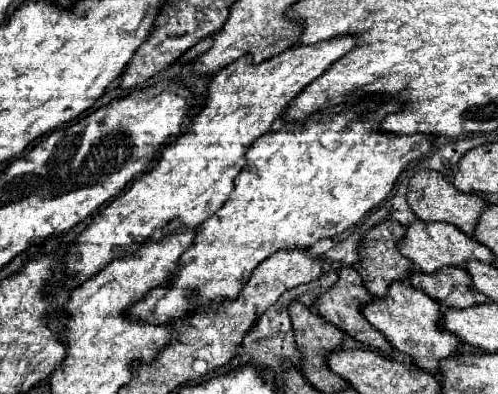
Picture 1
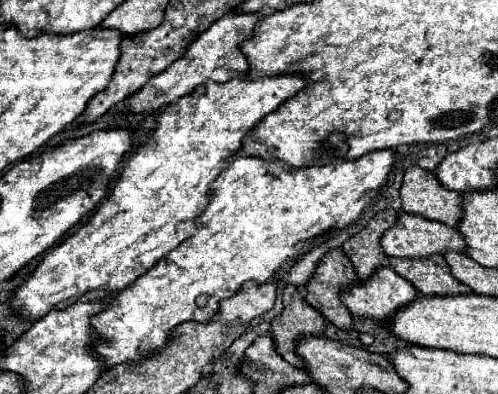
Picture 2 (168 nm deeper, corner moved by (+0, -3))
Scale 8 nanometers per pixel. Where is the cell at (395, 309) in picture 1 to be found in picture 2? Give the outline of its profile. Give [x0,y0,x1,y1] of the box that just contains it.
[341,265,417,319]

